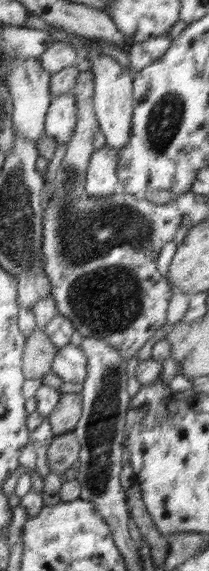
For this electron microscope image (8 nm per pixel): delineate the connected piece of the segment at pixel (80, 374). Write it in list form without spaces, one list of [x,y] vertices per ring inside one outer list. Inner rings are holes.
[[[69,344],[57,348],[58,353],[52,361],[52,373],[62,378],[62,381],[82,383],[88,375],[88,360],[86,355],[76,345]]]

